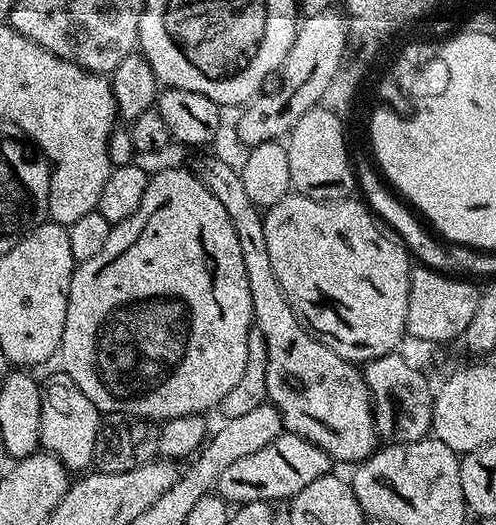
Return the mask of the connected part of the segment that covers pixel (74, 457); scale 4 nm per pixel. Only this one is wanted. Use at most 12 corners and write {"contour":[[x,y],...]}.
{"contour":[[64,372],[41,386],[41,446],[94,465],[103,414]]}

